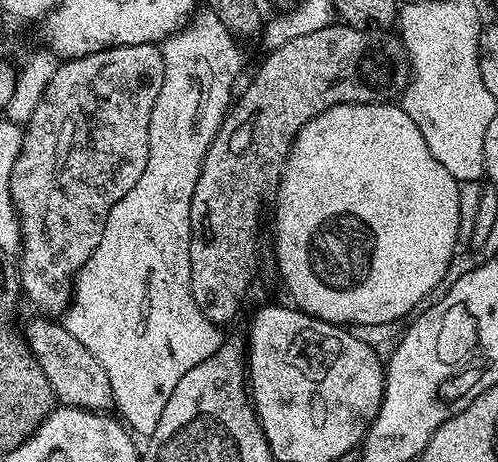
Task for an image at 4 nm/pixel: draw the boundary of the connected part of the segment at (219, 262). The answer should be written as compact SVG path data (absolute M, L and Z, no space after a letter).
M332 23L320 29L310 32L309 35L299 35L295 39L289 40L283 46L270 50L268 56L259 65L259 70L255 73L255 78L247 85L247 90L243 94L238 94L237 100L227 111L227 116L223 118L221 127L217 135L211 140L211 146L207 149L205 159L201 163L201 171L197 175L197 187L191 189L191 202L187 205L187 266L189 267L189 279L191 280L191 294L197 303L197 307L214 325L226 327L231 320L239 313L239 297L247 293L247 288L251 285L251 276L256 276L259 267L259 224L263 221L263 204L270 202L276 196L279 180L283 174L283 168L287 162L287 156L291 150L291 144L297 139L301 127L309 123L321 111L329 111L329 107L338 105L381 105L394 102L402 98L404 89L411 83L411 63L407 60L407 49L403 46L398 36L387 35L382 41L374 32L365 29L355 29L352 25L342 23Z

